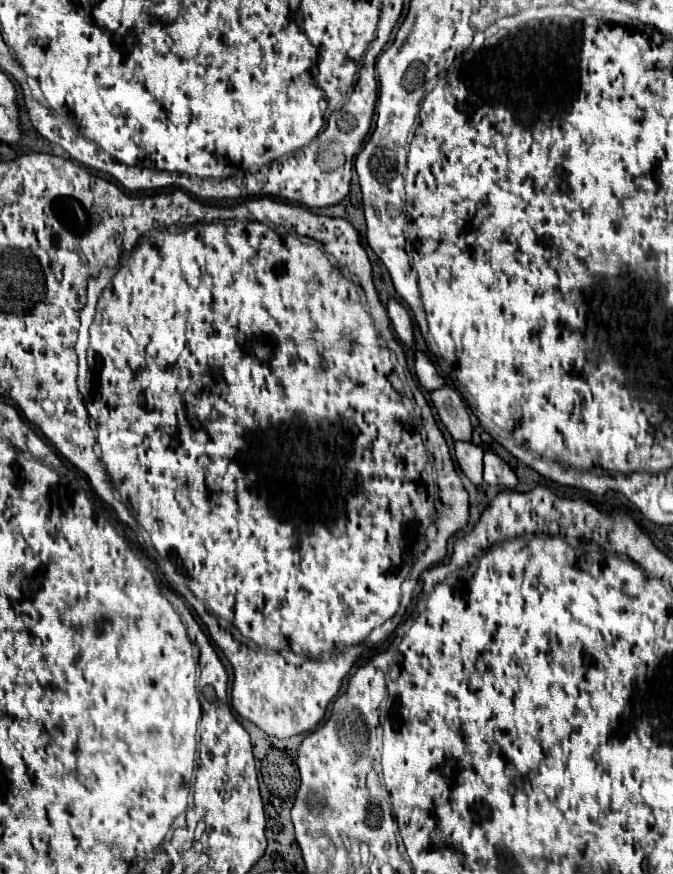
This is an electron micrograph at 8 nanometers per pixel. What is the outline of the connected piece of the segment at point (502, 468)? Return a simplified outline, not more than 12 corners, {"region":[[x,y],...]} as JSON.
{"region":[[485,453],[487,485],[515,487],[515,471],[495,453]]}

